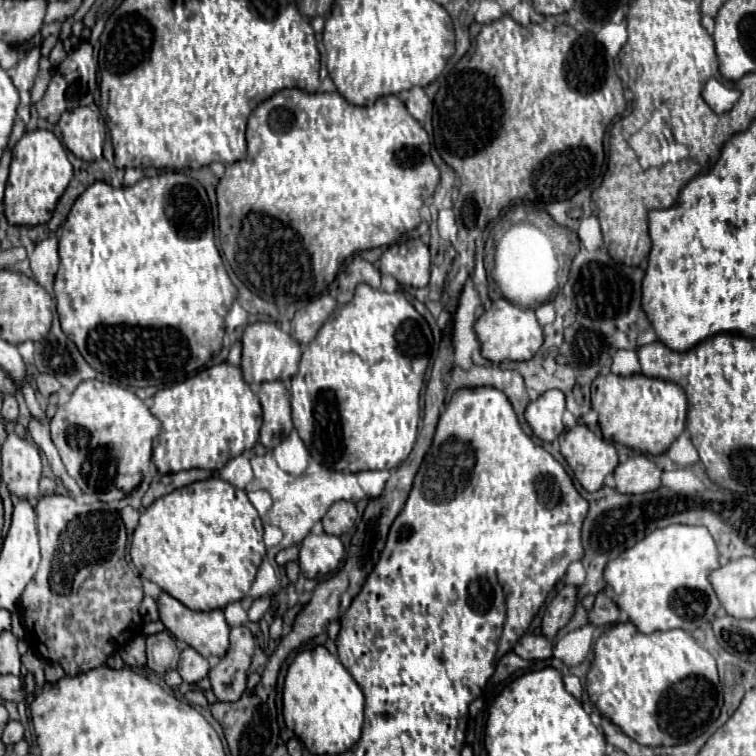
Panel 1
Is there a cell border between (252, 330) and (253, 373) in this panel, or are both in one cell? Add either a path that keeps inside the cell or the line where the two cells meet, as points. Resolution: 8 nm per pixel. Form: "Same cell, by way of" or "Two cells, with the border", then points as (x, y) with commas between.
Same cell, by way of (265, 343)

